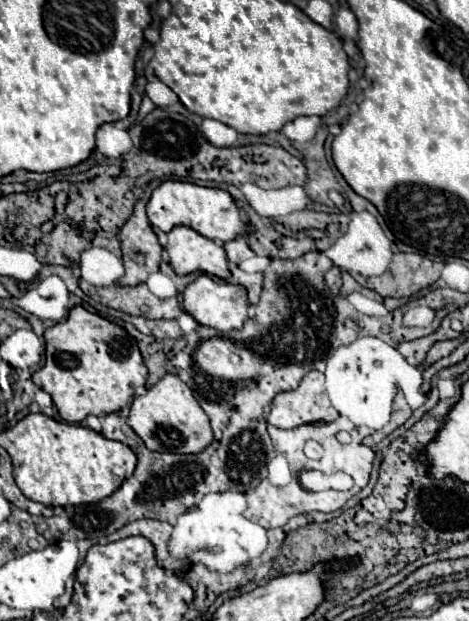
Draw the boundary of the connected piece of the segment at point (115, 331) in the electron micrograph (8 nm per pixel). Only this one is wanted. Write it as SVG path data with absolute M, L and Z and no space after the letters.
M82 305L72 307L64 321L48 327L44 331L44 341L46 341L46 363L32 375L32 380L46 393L50 393L60 417L68 423L80 423L86 415L106 415L122 409L126 401L134 397L136 391L134 379L142 379L142 385L146 383L148 369L144 365L140 349L136 347L136 341L128 335L128 331L118 323L100 317L98 313L86 311Z

